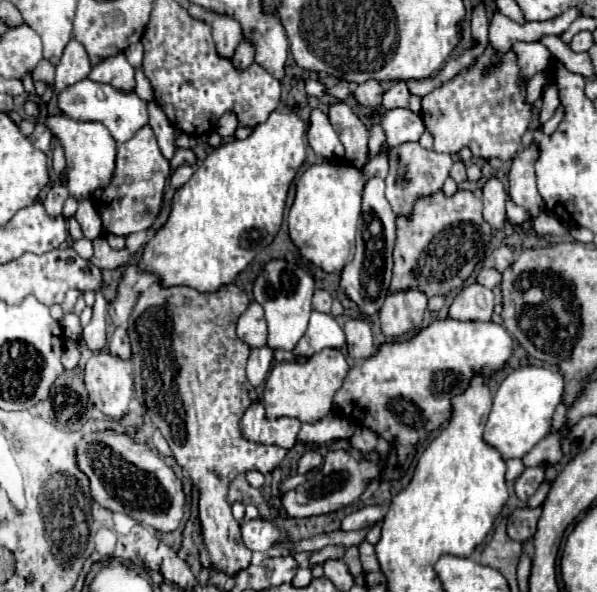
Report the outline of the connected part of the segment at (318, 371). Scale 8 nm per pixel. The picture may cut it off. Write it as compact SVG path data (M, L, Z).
M332 348L316 352L306 364L288 364L288 362L274 364L262 396L266 418L276 420L280 416L292 416L292 418L298 418L300 422L310 422L310 424L318 422L320 418L332 412L334 392L342 386L348 370L350 366L344 354Z

